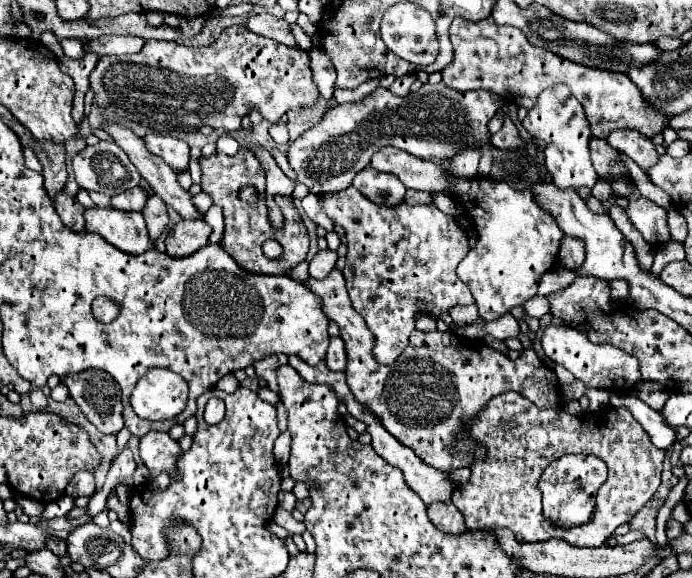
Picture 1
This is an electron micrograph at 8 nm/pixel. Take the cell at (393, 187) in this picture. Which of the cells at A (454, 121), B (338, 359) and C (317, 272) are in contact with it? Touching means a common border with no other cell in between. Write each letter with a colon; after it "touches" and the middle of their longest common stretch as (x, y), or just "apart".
A: touches (355, 175)
B: apart
C: apart

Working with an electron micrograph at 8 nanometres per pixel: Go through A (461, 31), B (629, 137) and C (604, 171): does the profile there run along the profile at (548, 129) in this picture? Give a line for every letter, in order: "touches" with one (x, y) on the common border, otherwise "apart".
A: touches (573, 96)
B: apart
C: touches (591, 159)

